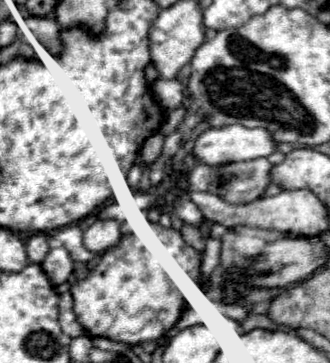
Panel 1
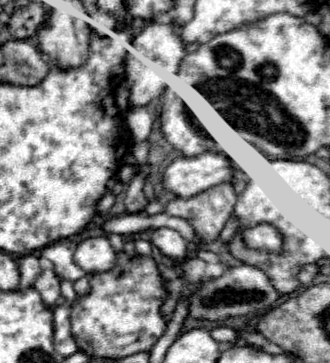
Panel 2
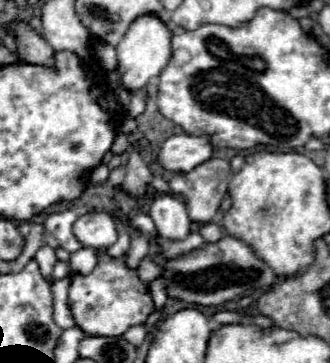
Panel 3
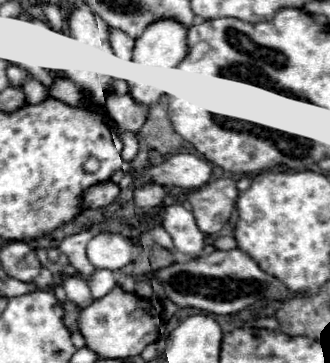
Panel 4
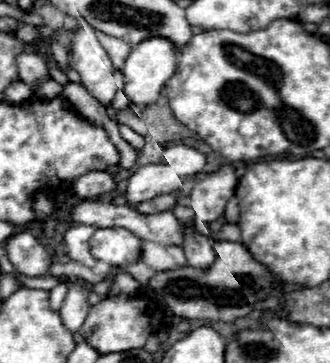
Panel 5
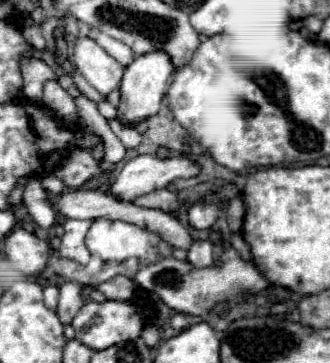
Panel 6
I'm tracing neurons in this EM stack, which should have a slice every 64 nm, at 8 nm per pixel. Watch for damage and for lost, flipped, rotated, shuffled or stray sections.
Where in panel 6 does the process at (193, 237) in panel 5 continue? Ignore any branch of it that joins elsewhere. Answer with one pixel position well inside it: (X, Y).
(200, 253)

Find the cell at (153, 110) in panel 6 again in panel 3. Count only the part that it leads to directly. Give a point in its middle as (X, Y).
(146, 48)

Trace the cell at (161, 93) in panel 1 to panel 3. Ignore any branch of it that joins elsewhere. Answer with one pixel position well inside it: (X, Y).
(139, 100)

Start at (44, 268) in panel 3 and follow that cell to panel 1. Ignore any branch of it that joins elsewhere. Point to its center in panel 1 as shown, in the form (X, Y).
(59, 267)

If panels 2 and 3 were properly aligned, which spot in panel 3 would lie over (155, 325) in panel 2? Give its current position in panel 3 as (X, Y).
(150, 302)

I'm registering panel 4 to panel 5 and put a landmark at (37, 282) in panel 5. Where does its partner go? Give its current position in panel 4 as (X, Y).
(34, 289)

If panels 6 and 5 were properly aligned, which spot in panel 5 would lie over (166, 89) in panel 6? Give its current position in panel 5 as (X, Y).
(163, 83)

